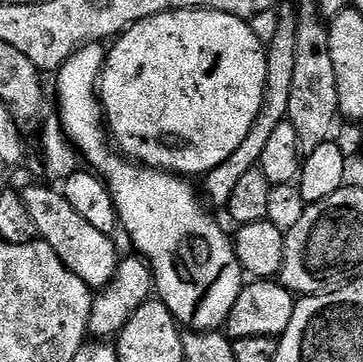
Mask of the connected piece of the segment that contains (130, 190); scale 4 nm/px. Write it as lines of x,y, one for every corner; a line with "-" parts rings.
103,44
83,45
74,55
70,55
70,59
66,59
66,63
55,74
56,97
60,100
60,128
72,142
77,154
83,160
85,157
93,165
89,166
108,184
108,190
114,199
119,228
128,232
128,237
136,248
133,250
152,266
154,289
159,301
170,307
174,319
185,330
198,333
219,330
227,326
234,299
238,299
240,290
246,284
246,274
240,266
233,238
208,214
209,206
198,196
197,186
195,189
188,182
191,180
175,173
165,173
162,169
149,169
148,166
121,155
110,144
110,134
105,128
104,110
98,92
105,56

